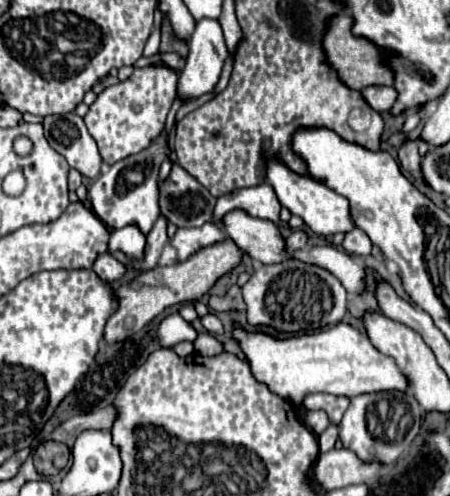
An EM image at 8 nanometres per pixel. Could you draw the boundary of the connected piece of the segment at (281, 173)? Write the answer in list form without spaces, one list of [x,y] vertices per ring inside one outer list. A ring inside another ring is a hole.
[[[269,157],[267,159],[267,181],[271,183],[271,187],[277,193],[277,199],[283,207],[287,207],[293,215],[299,215],[317,235],[335,235],[335,233],[347,233],[353,229],[353,221],[349,219],[349,201],[341,195],[337,195],[335,191],[331,191],[329,187],[325,187],[323,183],[307,177],[307,175],[299,175],[295,171],[291,171],[283,161],[279,161],[277,157]]]

